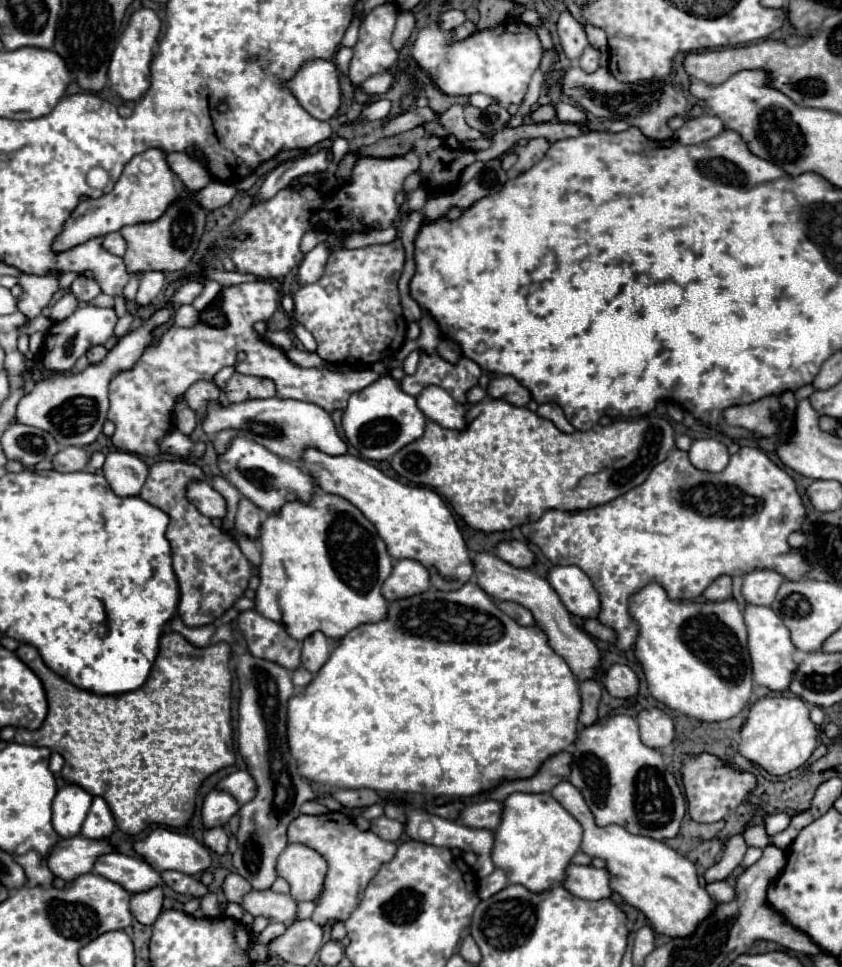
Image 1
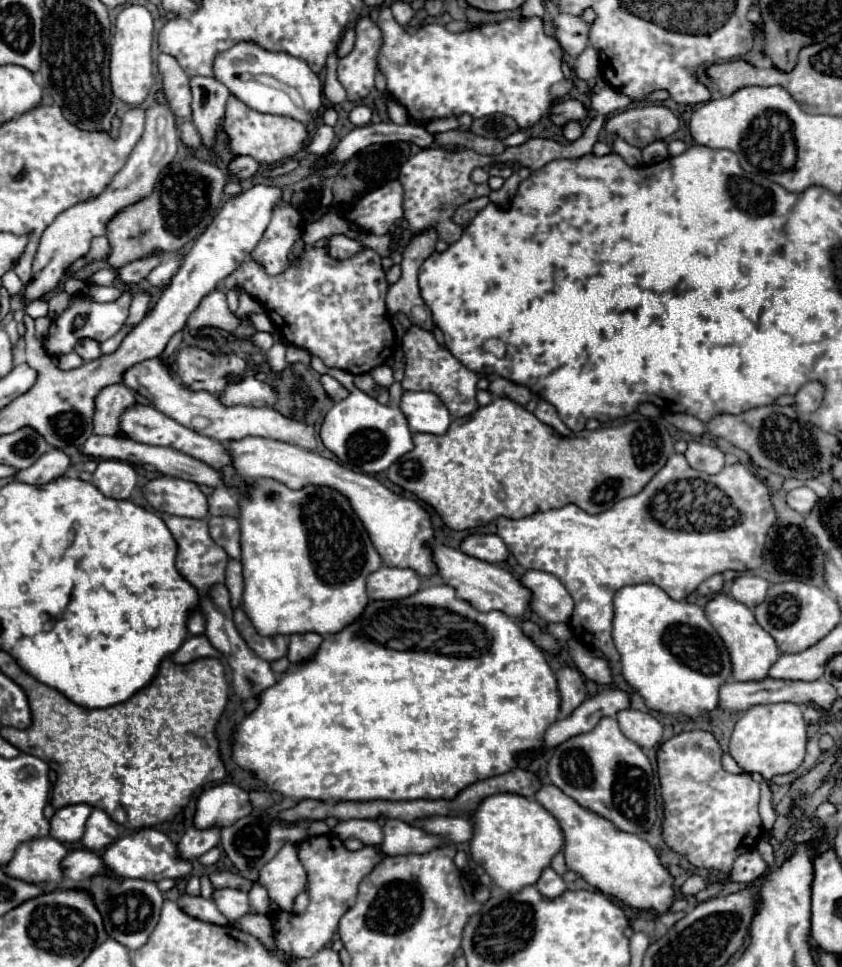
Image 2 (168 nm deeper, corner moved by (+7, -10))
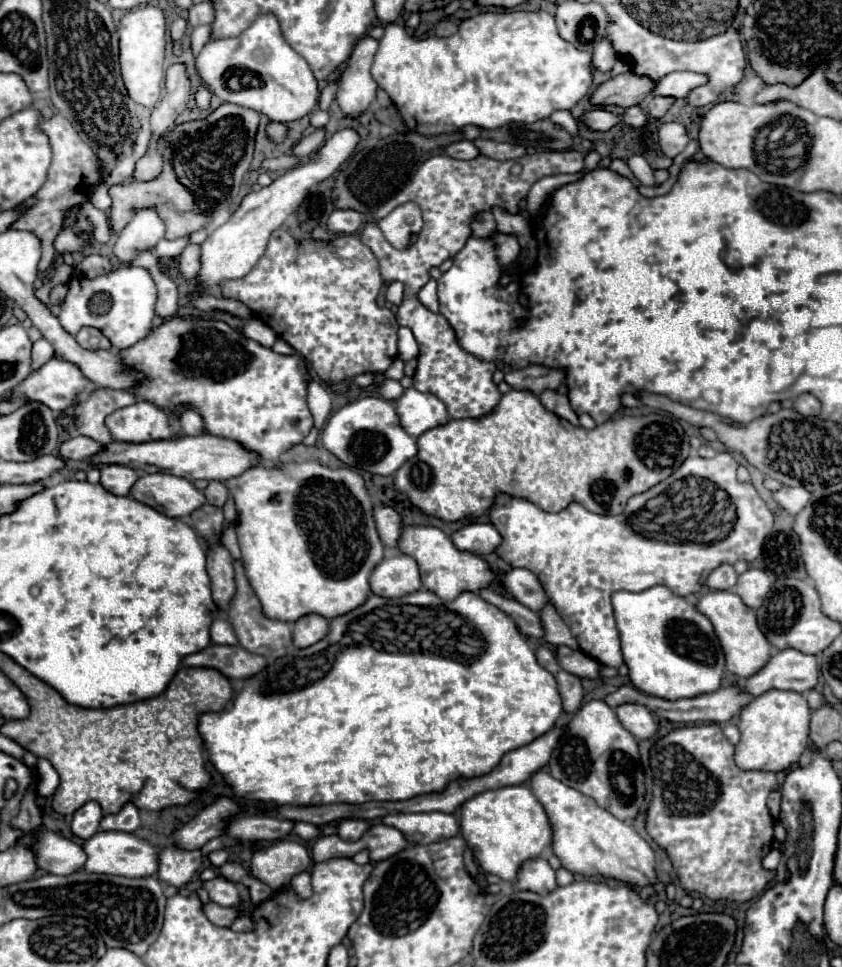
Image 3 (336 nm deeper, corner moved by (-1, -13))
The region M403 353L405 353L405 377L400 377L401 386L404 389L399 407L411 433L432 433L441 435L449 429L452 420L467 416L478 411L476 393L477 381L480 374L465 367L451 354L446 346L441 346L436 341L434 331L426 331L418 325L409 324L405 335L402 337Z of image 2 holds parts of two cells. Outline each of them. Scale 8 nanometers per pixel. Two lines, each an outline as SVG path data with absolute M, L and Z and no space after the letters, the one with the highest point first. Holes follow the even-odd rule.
M409 324L406 327L405 335L402 337L403 353L405 353L405 377L400 377L400 383L404 391L429 391L439 396L452 419L467 416L478 411L476 393L478 391L477 381L480 374L465 367L451 354L446 346L441 346L436 341L434 331L426 331L418 325Z
M404 391L399 407L411 433L441 435L453 420L439 396L429 391Z

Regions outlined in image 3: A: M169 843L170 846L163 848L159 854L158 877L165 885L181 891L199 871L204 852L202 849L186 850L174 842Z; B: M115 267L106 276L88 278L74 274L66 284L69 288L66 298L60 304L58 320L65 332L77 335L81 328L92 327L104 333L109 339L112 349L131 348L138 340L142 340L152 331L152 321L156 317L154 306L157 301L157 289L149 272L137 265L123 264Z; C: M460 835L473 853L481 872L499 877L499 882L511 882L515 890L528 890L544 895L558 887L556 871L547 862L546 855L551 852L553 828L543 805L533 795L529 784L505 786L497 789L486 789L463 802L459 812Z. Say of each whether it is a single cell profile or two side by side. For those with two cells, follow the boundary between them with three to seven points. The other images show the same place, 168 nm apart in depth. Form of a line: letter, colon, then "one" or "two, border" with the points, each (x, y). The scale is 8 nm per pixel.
A: one
B: one
C: two, border (544, 856), (527, 860), (518, 870), (514, 884)

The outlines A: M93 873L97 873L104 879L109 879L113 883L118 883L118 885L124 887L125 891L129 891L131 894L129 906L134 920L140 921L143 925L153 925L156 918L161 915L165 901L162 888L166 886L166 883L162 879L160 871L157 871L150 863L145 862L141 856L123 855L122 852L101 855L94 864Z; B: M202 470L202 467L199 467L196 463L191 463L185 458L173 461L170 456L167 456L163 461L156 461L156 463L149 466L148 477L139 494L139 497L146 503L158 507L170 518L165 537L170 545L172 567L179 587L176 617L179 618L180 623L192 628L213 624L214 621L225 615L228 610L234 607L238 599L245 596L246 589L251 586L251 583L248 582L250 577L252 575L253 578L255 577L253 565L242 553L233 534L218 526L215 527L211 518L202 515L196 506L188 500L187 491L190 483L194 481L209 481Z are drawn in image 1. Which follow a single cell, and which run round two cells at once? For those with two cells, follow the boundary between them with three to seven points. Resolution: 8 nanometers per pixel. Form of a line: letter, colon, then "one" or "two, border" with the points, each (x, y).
A: two, border (163, 887), (156, 885), (147, 890), (131, 894)
B: one

